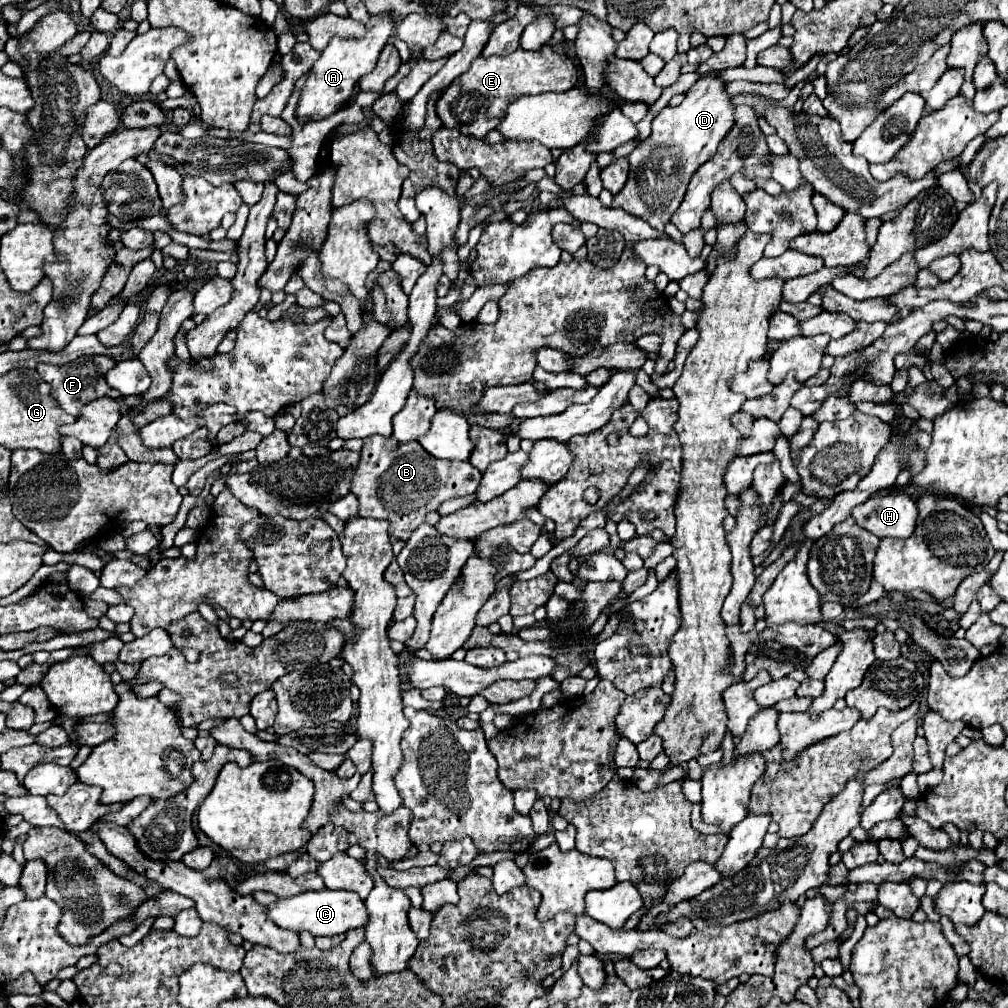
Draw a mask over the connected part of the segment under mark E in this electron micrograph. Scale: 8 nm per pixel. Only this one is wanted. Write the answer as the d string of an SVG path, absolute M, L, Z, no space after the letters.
M549 45L537 51L515 49L509 55L493 55L493 57L477 57L471 69L457 77L449 89L437 101L437 115L449 129L459 129L461 133L475 135L477 139L485 137L491 129L497 127L501 115L507 105L523 95L539 95L547 91L563 93L569 91L577 83L577 71L569 57L557 55Z

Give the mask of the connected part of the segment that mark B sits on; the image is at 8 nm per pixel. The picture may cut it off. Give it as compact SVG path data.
M371 435L363 441L365 445L361 449L361 461L351 479L351 493L357 495L359 499L359 515L389 521L389 535L401 541L409 539L413 529L425 523L425 517L437 511L443 501L453 499L453 497L471 495L481 485L483 475L469 461L461 463L461 461L443 461L443 459L429 457L429 453L425 453L425 449L417 441L401 445L393 437L381 437L381 435Z

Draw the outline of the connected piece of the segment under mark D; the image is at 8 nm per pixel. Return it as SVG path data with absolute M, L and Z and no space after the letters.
M717 77L699 79L679 107L667 105L655 119L651 135L627 157L631 163L629 179L621 193L613 197L611 207L623 209L633 217L645 219L653 229L665 233L665 225L683 201L691 175L715 155L717 145L733 127L731 97L723 93L723 81Z

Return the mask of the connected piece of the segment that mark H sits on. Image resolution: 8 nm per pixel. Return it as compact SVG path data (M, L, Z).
M905 493L873 495L865 503L853 509L853 519L863 529L871 531L877 537L899 537L907 539L913 535L917 505Z

